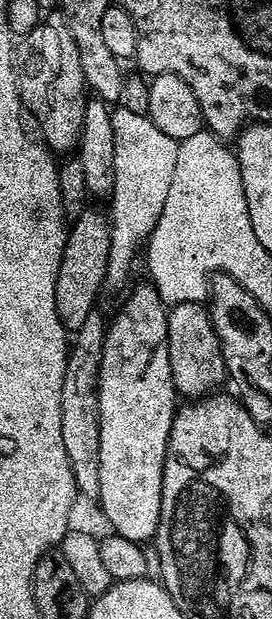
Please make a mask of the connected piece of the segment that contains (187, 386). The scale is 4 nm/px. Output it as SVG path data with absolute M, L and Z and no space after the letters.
M183 302L170 305L167 313L167 352L178 395L185 400L196 400L214 393L220 387L217 385L226 381L227 375L219 336L215 336L208 309L201 302Z

